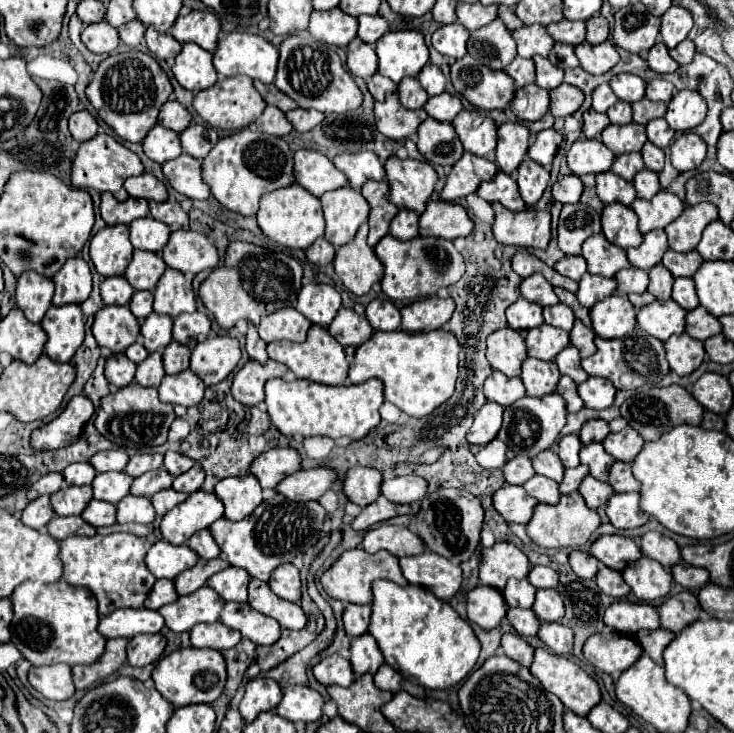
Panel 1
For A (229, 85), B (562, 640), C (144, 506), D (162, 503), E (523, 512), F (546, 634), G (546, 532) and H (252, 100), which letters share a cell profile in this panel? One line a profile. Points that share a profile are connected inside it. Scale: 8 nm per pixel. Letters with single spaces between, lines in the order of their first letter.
A H
B F
C
D
E
G

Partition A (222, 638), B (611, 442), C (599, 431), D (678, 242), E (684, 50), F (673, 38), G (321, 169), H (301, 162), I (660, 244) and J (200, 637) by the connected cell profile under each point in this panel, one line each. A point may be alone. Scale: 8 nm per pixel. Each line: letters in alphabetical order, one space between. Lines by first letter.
A J
B
C
D
E
F
G H
I

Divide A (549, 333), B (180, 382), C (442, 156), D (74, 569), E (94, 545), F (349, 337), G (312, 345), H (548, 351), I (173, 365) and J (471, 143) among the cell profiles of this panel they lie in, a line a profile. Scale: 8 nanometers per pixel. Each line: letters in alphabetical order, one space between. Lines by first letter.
A H
B
C
D E
F
G
I
J

